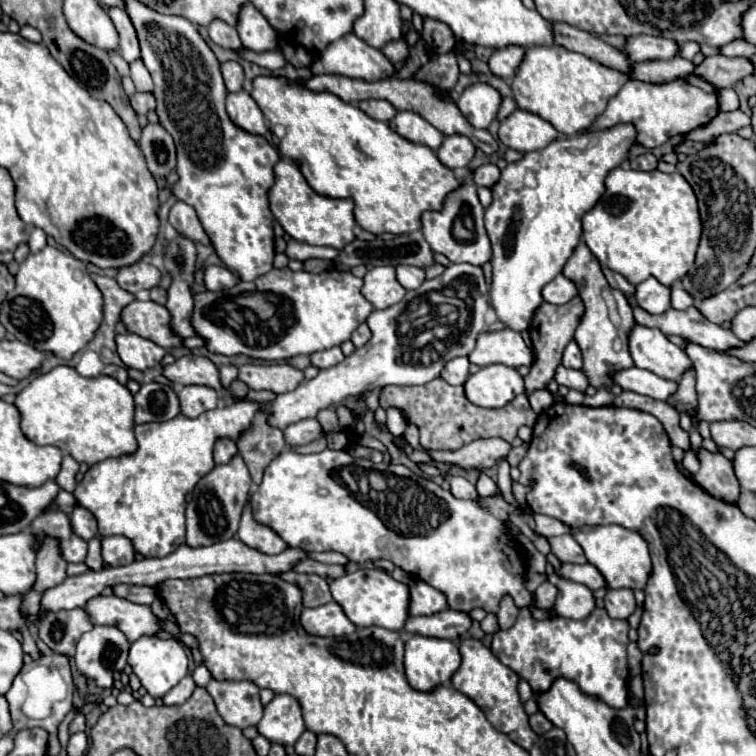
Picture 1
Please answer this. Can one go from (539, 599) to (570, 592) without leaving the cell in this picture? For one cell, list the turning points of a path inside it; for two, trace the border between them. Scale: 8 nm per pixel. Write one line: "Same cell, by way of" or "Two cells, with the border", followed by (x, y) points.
Two cells, with the border (547, 580), (550, 583), (553, 583), (558, 588), (558, 596), (556, 599), (556, 604), (554, 605), (553, 609)

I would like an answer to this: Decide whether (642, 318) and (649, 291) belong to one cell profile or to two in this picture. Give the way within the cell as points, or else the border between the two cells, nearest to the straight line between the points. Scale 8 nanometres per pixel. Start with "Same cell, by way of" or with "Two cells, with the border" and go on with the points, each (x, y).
Two cells, with the border (634, 304), (638, 304), (642, 309), (644, 309), (644, 311), (647, 311), (651, 314), (664, 313), (664, 311), (667, 311), (671, 308)

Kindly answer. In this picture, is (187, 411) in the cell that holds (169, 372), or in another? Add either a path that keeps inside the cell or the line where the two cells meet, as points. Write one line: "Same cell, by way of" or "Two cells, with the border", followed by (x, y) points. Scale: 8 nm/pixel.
Two cells, with the border (178, 387), (188, 385), (203, 385), (206, 387), (212, 387), (212, 389), (215, 389), (218, 393), (220, 393)

